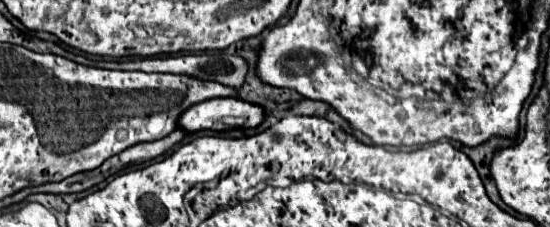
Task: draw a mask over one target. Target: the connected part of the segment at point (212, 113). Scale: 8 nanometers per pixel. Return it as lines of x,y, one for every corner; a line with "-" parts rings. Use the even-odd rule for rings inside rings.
235,97
225,99
209,99
203,103
197,103
195,107
189,107
179,117
179,127
183,127
187,133
211,129
211,131
223,131
225,125
221,123
223,117
239,117
245,121
245,127
257,127
263,121
263,111
251,103
245,103

